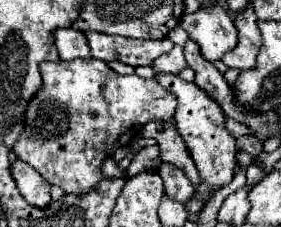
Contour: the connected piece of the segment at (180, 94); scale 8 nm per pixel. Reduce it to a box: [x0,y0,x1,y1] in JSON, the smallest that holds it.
[155,75,237,205]

